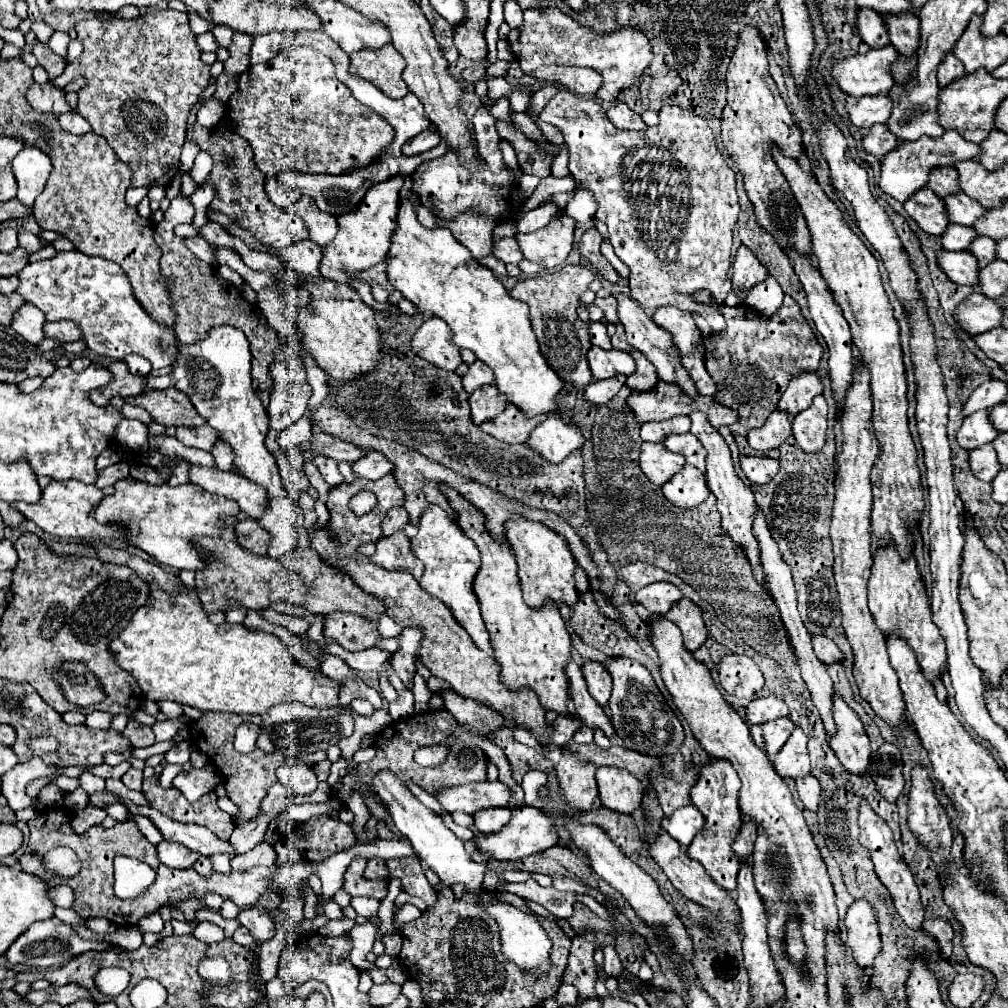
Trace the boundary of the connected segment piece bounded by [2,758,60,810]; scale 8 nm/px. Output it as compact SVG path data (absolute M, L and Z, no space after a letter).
M32 758L30 762L16 764L16 768L12 768L10 772L6 772L6 774L2 776L2 794L6 796L8 806L10 806L12 810L22 810L22 808L32 806L32 798L28 798L26 792L24 792L24 790L26 790L26 784L28 784L30 780L48 776L48 772L58 774L60 768L46 766L42 758Z

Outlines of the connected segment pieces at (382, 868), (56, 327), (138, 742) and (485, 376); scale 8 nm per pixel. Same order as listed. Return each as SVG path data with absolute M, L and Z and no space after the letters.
M370 859L367 863L367 867L364 873L366 878L374 879L387 879L388 878L388 868L386 868L386 862L382 859Z
M72 320L46 322L46 336L56 338L60 342L74 342L74 340L82 338L82 328Z
M128 718L128 726L124 730L124 736L130 740L132 748L144 748L144 746L154 744L154 732L152 732L152 728L140 724L134 718Z
M476 360L474 364L470 364L470 370L462 378L462 384L464 384L464 390L468 394L472 394L480 386L494 384L494 372L490 372L490 368L486 368L486 364L482 364L482 360Z

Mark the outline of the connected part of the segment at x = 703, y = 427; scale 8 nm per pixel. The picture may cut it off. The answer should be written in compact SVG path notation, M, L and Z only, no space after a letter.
M694 410L694 412L690 412L690 418L692 418L690 432L694 436L698 436L698 440L704 444L704 448L708 452L708 456L706 456L706 480L708 480L710 492L716 496L716 506L718 506L718 512L722 514L722 528L744 548L744 552L748 554L748 560L754 566L756 580L760 584L764 584L764 574L762 574L762 566L760 566L760 558L758 558L760 550L758 550L758 542L752 534L752 516L756 512L756 502L754 502L752 490L738 478L738 474L734 470L734 464L732 464L732 458L730 458L728 444L718 434L718 430L706 420L706 414Z

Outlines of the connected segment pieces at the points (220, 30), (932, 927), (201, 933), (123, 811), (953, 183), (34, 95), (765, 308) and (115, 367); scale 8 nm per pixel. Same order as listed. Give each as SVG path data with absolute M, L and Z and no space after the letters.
M214 26L212 34L216 36L216 40L218 40L220 46L228 48L230 42L232 42L232 34L234 34L234 30L230 30L230 28L226 28L226 26Z
M932 918L932 920L924 920L922 928L938 938L940 944L940 952L944 958L948 958L952 954L952 938L954 938L954 926L946 920L946 918Z
M200 922L200 924L194 928L192 934L194 934L198 940L204 940L204 942L220 942L220 940L226 938L226 932L224 932L220 926L212 924L212 922Z
M110 804L110 806L106 806L104 808L110 816L114 816L118 822L122 822L122 820L128 820L128 808L124 806L124 804Z
M954 166L936 168L936 170L930 174L928 186L930 186L940 198L952 196L954 192L960 192L960 190L958 190L958 172L954 172Z
M52 80L46 82L46 84L34 82L26 92L26 100L38 112L52 112L52 114L70 112L70 106L64 100L64 92L60 88L56 88L52 84Z
M766 276L766 280L758 282L746 296L746 304L758 312L762 312L762 316L770 316L774 314L774 310L778 310L782 306L782 298L784 292L780 288L780 284L774 280L774 276Z
M116 360L108 366L108 370L114 374L114 380L96 392L90 392L90 400L94 400L94 404L108 406L110 400L116 396L130 398L130 396L140 396L142 392L146 392L146 376L132 374L126 362Z

